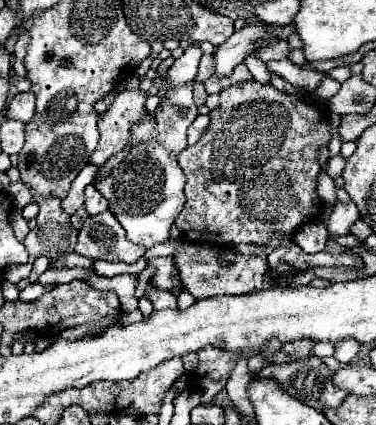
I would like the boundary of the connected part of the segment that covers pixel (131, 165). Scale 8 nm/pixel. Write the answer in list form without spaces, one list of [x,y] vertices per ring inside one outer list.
[[[191,84],[169,88],[155,110],[157,136],[153,142],[133,146],[107,178],[95,182],[95,188],[109,200],[109,210],[125,228],[129,242],[151,248],[171,238],[169,228],[185,204],[185,174],[177,164],[177,156],[187,148],[187,128],[195,118],[197,106],[193,102]]]

